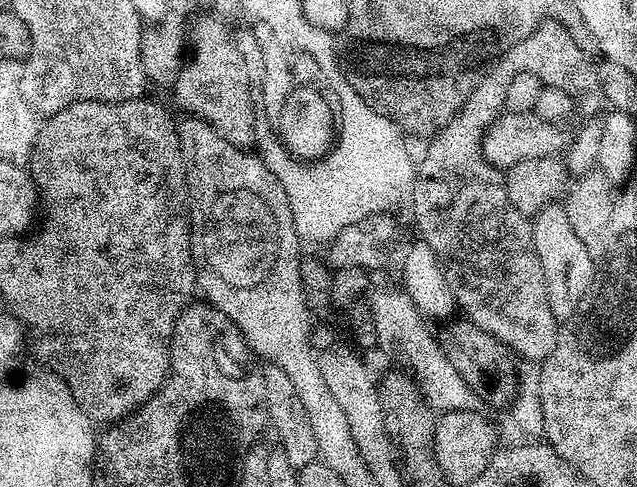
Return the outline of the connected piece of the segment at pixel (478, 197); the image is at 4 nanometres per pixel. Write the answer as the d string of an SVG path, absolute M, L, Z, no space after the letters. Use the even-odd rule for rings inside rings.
M548 21L539 22L533 32L527 36L527 40L523 40L519 44L515 44L515 48L511 48L502 58L497 59L486 69L484 76L479 80L479 84L475 88L475 92L471 92L471 96L467 96L467 104L463 104L463 108L459 108L459 112L453 115L448 124L442 130L436 131L428 139L429 147L425 150L425 159L419 162L415 170L415 181L412 183L413 189L413 218L417 221L417 230L420 235L420 241L425 242L435 252L435 256L441 262L441 269L445 271L445 279L449 285L449 291L453 294L453 300L458 311L462 310L464 317L473 325L483 328L483 332L487 332L491 336L495 336L495 340L499 340L514 355L517 354L521 358L530 358L534 364L540 364L545 361L547 356L551 356L551 348L555 348L555 340L557 339L557 331L559 323L557 317L551 312L551 304L547 304L547 284L543 280L543 268L539 264L539 256L533 247L533 227L530 219L518 212L511 204L511 200L507 196L507 188L505 187L505 174L502 171L491 168L489 161L485 158L485 154L481 151L481 140L490 124L496 118L501 117L505 110L505 86L511 84L511 79L519 76L519 72L535 72L535 76L539 76L542 87L551 89L559 89L567 92L572 96L574 103L579 107L585 116L593 116L598 113L596 111L603 106L603 97L600 88L599 76L597 75L597 67L589 57L583 52L579 52L579 47L575 44L575 40L571 40L571 32L567 32L567 28L561 22Z

